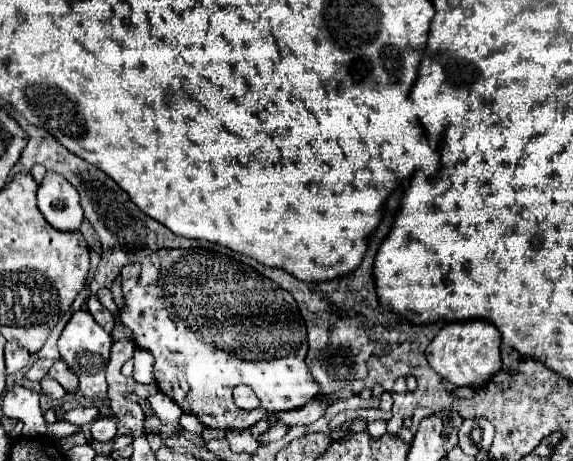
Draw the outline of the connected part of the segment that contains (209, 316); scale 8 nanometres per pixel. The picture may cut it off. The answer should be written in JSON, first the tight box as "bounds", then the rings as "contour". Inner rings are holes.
{"bounds":[119,248,319,430],"contour":[[[161,248],[155,250],[149,258],[135,262],[135,264],[127,264],[121,270],[121,286],[123,286],[123,296],[125,296],[125,308],[119,310],[119,322],[133,332],[133,342],[139,350],[147,350],[155,356],[155,382],[159,386],[159,390],[163,394],[167,394],[169,398],[173,398],[177,402],[177,406],[183,412],[191,412],[193,416],[197,416],[197,420],[207,426],[207,428],[219,428],[219,430],[247,430],[251,428],[255,422],[263,420],[265,414],[269,412],[285,412],[285,410],[293,410],[293,408],[301,408],[305,406],[309,400],[313,400],[319,394],[319,386],[313,382],[307,366],[305,366],[305,354],[307,354],[307,332],[305,332],[305,322],[303,316],[297,308],[295,298],[291,298],[281,286],[277,286],[273,280],[265,278],[263,274],[259,274],[255,268],[239,262],[239,264],[231,264],[229,260],[221,260],[215,264],[215,260],[211,260],[211,250],[205,248],[193,248],[193,254],[189,254],[189,258],[193,258],[193,302],[189,302],[189,298],[177,298],[177,302],[173,302],[173,294],[169,294],[169,290],[165,290],[165,282],[161,282],[161,272],[169,270],[169,266],[173,266],[173,262],[177,262],[177,258],[181,258],[181,248]],[[245,384],[249,386],[255,396],[259,398],[259,408],[255,410],[241,410],[235,406],[233,402],[233,388]]]}

